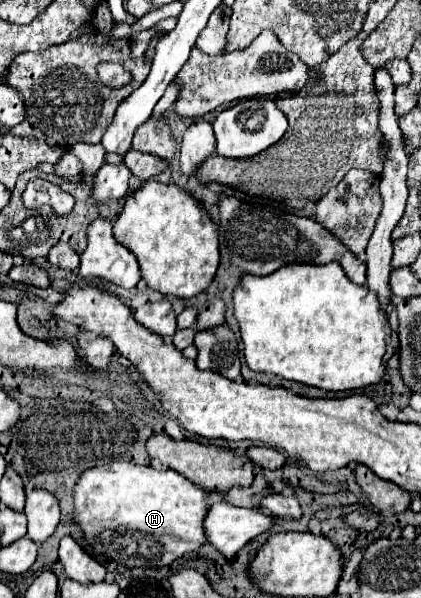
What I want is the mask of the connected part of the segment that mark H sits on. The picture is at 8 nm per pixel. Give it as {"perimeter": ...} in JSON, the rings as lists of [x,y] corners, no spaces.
{"perimeter":[[[113,461],[107,465],[91,467],[83,471],[73,487],[75,499],[75,523],[83,531],[85,543],[95,555],[117,561],[125,567],[167,567],[185,553],[197,551],[205,543],[203,519],[207,515],[207,505],[203,501],[205,491],[181,473],[173,469],[159,471],[151,465],[135,465],[127,461]]]}

